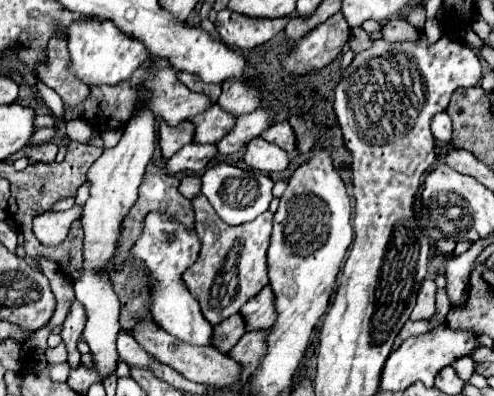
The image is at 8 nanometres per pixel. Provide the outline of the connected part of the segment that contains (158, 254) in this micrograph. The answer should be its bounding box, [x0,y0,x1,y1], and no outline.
[130,212,214,346]

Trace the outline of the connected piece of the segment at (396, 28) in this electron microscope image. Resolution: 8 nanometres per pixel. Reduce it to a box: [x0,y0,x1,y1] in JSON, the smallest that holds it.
[382,18,420,42]

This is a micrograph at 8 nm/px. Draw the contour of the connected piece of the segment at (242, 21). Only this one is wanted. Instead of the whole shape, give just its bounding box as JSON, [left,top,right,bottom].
[216,8,290,48]

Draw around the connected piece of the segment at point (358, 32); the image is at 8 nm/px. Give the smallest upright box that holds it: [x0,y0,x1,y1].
[350,28,376,54]

